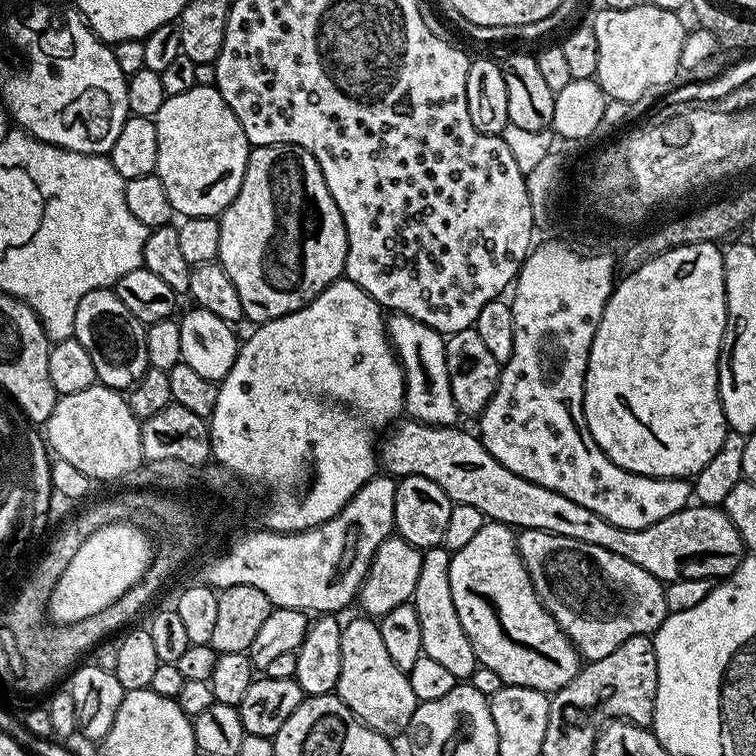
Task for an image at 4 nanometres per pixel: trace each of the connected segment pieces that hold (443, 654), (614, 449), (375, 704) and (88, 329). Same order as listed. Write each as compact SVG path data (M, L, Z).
M441 546L430 548L424 552L422 558L422 574L418 574L418 586L414 597L414 607L418 614L418 626L422 626L422 652L423 655L434 658L434 662L439 662L450 674L456 676L457 681L464 682L471 677L472 671L478 666L478 661L470 638L466 630L462 630L462 622L458 622L458 610L454 610L454 598L450 594L450 562L452 557L447 548Z
M719 243L666 250L613 287L590 346L584 413L594 442L615 464L639 476L692 478L718 454L726 431L720 401L720 349L727 330L724 254Z
M360 614L357 620L352 620L349 624L345 623L342 627L342 670L338 670L338 686L335 695L340 697L340 701L366 727L373 728L378 734L389 738L396 738L399 732L401 735L407 729L410 718L414 714L418 701L414 690L410 690L408 673L397 666L394 658L390 658L379 623L367 615Z
M95 288L78 302L78 310L74 314L72 336L90 354L90 362L94 362L96 379L108 388L127 390L137 384L148 367L146 354L146 326L130 310L126 310L123 302L118 302L112 288Z

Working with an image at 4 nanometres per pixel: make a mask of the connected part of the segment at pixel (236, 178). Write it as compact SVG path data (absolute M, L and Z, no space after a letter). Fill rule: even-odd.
M197 86L190 90L186 90L186 94L165 96L164 101L162 102L162 110L158 110L158 114L154 119L156 121L156 129L158 130L158 162L156 163L156 171L154 175L160 179L162 186L166 186L166 198L170 198L170 206L172 207L173 213L179 214L184 218L189 216L219 217L220 213L226 211L230 206L230 202L234 202L234 198L242 186L242 178L246 174L248 154L250 151L250 145L246 138L246 134L242 130L238 118L234 118L234 110L230 110L230 106L226 106L222 94L214 86L210 88Z

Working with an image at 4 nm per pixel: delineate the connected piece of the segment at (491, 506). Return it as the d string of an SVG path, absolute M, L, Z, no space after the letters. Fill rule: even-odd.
M404 418L395 426L389 427L386 435L388 437L385 440L383 437L378 444L378 460L385 473L396 478L401 476L430 478L430 482L438 482L438 486L446 490L453 504L475 506L477 510L482 510L482 514L489 521L506 524L513 530L525 528L542 530L550 534L562 534L562 538L590 542L590 546L602 546L602 550L610 550L610 554L618 554L618 558L626 558L626 562L634 562L634 566L642 566L642 570L654 574L654 578L658 578L661 582L679 580L683 575L698 578L727 578L746 559L742 534L738 534L734 522L723 507L696 502L670 514L670 518L662 518L662 522L654 522L638 530L626 530L622 526L614 526L606 522L606 518L594 514L594 510L586 510L586 506L578 506L578 502L566 498L566 494L558 494L558 490L538 486L514 474L514 470L506 470L506 466L502 466L502 462L498 462L498 458L494 458L494 454L486 450L486 446L475 431L463 432L460 426L440 427ZM698 557L705 558L702 564L692 562L682 570L682 561Z

